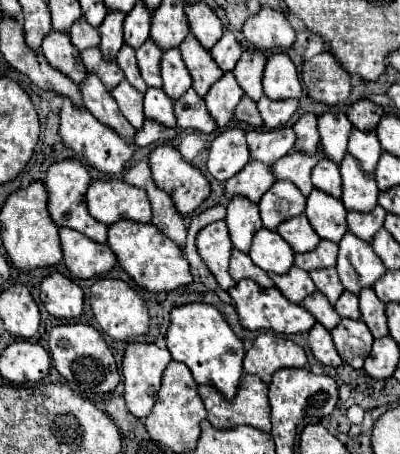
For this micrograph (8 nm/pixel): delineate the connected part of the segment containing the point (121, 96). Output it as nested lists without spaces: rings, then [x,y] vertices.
[[[126,79],[118,83],[118,87],[114,87],[114,91],[110,93],[118,101],[122,115],[132,123],[134,129],[140,129],[144,125],[144,107],[142,107],[144,95],[138,93]]]

